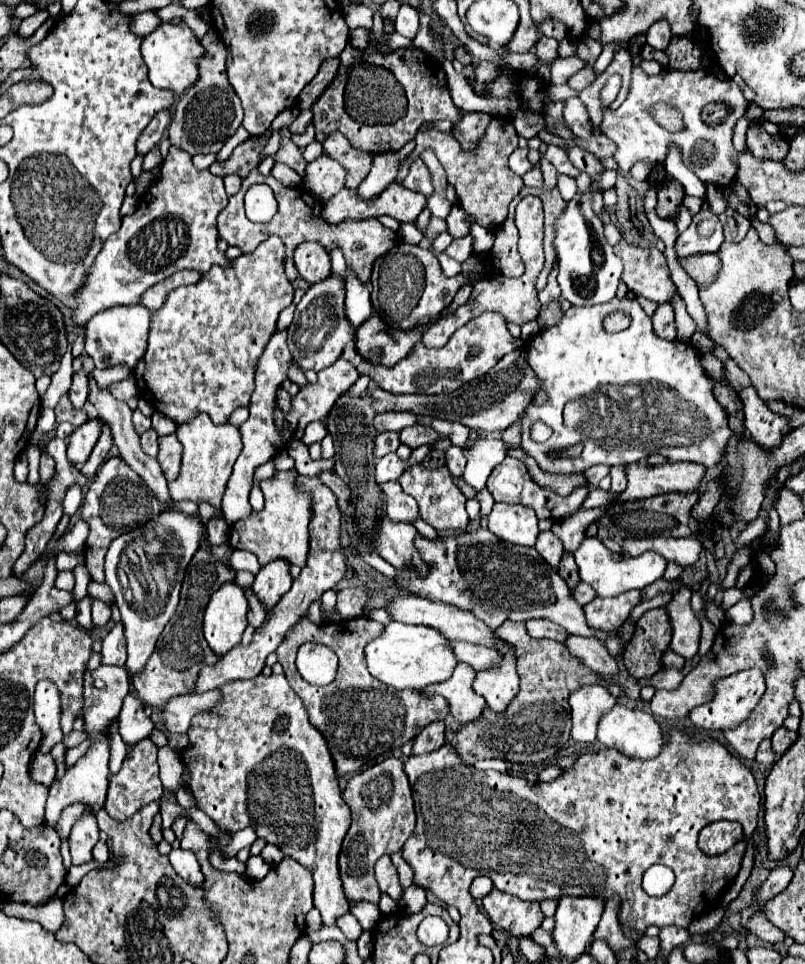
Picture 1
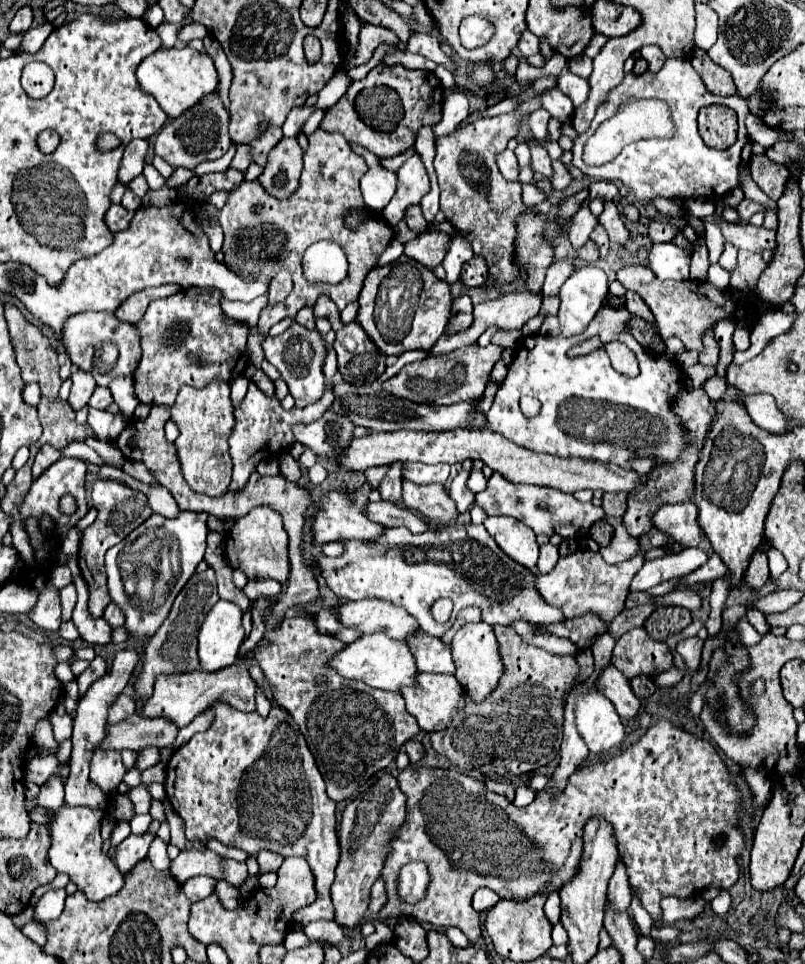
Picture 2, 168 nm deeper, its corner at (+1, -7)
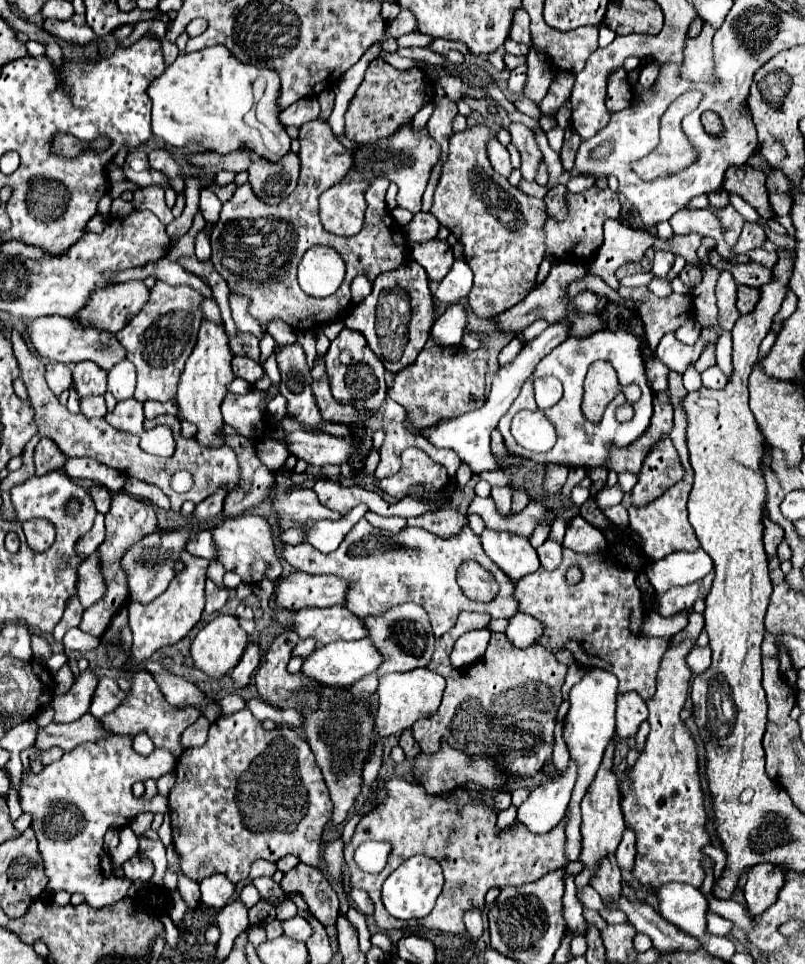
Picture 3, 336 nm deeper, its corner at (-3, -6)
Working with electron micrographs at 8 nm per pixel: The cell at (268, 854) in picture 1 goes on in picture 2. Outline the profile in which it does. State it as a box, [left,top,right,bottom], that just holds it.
[256,850,284,872]

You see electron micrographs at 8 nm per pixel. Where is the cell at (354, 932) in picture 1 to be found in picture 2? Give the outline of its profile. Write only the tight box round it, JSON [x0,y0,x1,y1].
[302,920,346,944]

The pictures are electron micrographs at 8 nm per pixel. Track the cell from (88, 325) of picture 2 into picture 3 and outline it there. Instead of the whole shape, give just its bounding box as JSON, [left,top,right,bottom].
[30,315,126,371]

